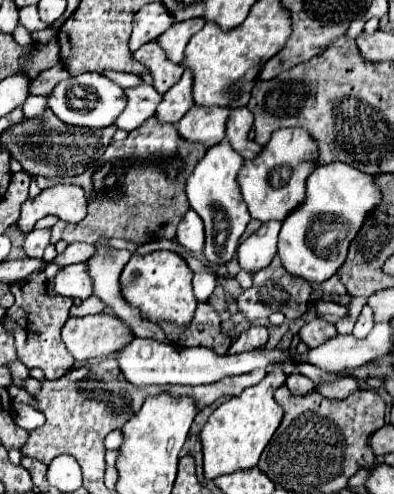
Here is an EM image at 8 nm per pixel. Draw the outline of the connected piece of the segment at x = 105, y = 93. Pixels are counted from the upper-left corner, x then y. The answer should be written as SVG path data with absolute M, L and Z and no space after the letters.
M83 72L79 76L67 78L59 82L49 96L49 108L67 124L71 126L85 126L85 128L107 128L111 126L117 116L123 112L127 106L127 96L125 90L109 80L107 76L99 72Z

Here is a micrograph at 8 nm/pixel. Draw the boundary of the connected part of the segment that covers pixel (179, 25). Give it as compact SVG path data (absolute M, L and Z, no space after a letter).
M191 18L183 22L175 22L167 32L163 32L157 40L167 50L167 56L173 62L183 62L185 60L185 46L189 44L191 36L199 32L205 26L203 18Z

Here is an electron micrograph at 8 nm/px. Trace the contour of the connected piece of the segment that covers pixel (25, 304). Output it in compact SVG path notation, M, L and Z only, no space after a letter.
M31 278L19 280L11 284L11 292L15 296L15 304L7 310L7 316L15 318L17 330L15 330L15 348L19 354L19 360L27 368L41 368L47 376L47 380L61 378L67 368L75 364L73 356L67 352L63 340L61 340L61 326L69 318L69 308L73 304L71 298L55 294L49 280L41 278L37 282L31 282Z

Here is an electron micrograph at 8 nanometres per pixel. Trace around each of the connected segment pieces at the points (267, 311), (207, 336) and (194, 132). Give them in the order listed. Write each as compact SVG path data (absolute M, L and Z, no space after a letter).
M275 256L273 262L267 268L253 272L251 276L253 276L253 286L243 290L243 294L237 298L237 308L247 320L269 318L273 312L283 312L287 318L303 316L303 312L309 306L309 294L311 294L309 282L303 280L303 278L297 278L297 276L291 276L283 268L279 256Z
M199 304L195 318L189 328L179 328L173 324L161 324L167 332L169 342L175 346L205 346L213 352L225 354L231 346L231 338L221 328L221 320L211 304Z
M193 106L177 124L177 130L183 138L191 142L203 142L207 148L221 142L225 138L225 126L229 120L231 108L213 106Z

